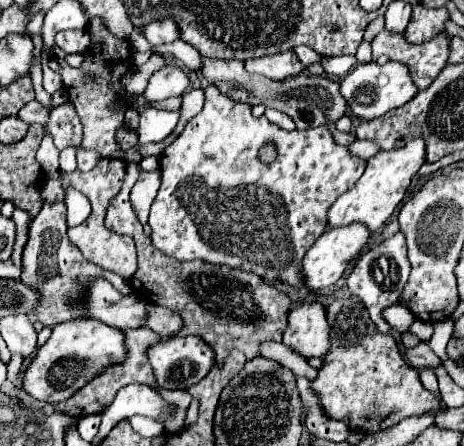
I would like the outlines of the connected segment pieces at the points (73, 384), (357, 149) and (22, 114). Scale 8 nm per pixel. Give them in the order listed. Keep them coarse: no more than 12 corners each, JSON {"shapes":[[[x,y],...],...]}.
{"shapes":[[[98,320],[52,328],[22,390],[58,404],[124,362],[124,334]],[[354,142],[348,148],[364,160],[382,148],[372,142]],[[38,101],[27,103],[18,117],[28,125],[48,122],[49,110]]]}

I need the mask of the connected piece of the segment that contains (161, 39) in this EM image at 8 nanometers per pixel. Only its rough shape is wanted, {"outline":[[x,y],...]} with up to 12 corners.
{"outline":[[170,18],[150,22],[142,34],[152,46],[178,38],[178,26]]}

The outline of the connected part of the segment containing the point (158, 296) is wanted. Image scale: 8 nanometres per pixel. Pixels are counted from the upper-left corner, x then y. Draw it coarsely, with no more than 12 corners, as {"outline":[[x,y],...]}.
{"outline":[[128,200],[106,214],[136,242],[132,290],[180,314],[218,362],[282,342],[290,296],[256,274],[158,252]]}

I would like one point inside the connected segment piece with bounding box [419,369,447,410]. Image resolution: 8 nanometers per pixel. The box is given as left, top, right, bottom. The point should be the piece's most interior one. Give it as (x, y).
(428, 378)

